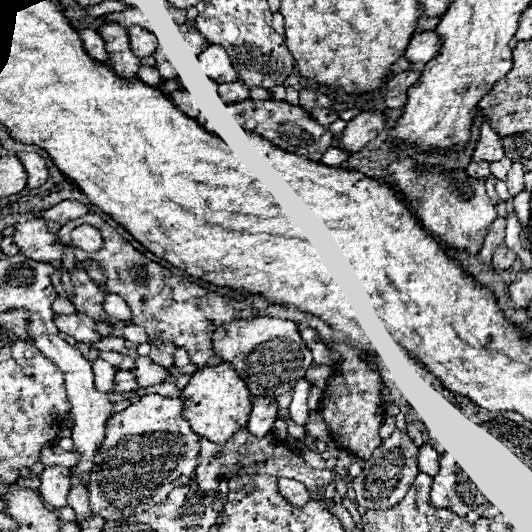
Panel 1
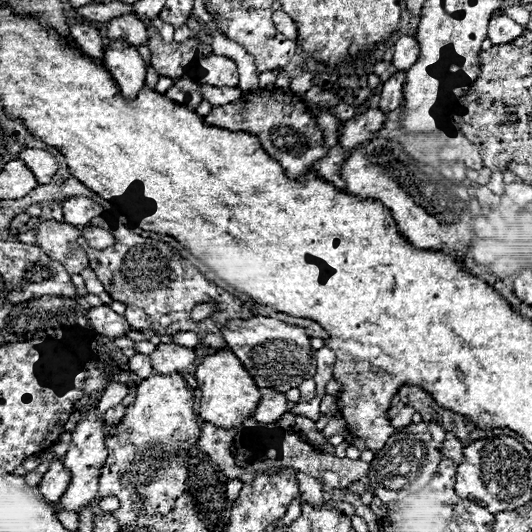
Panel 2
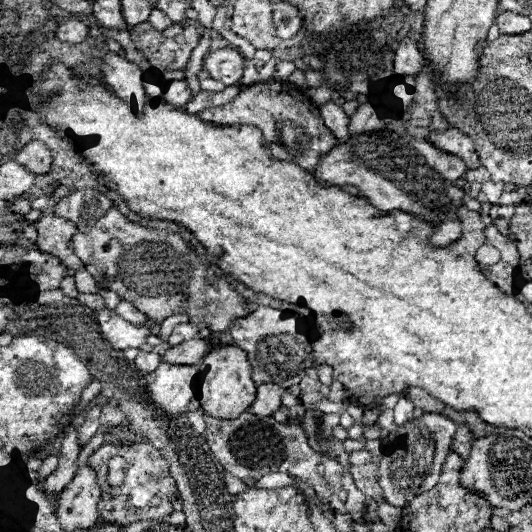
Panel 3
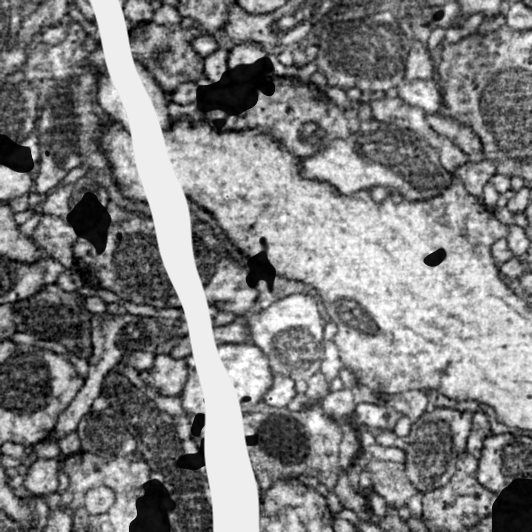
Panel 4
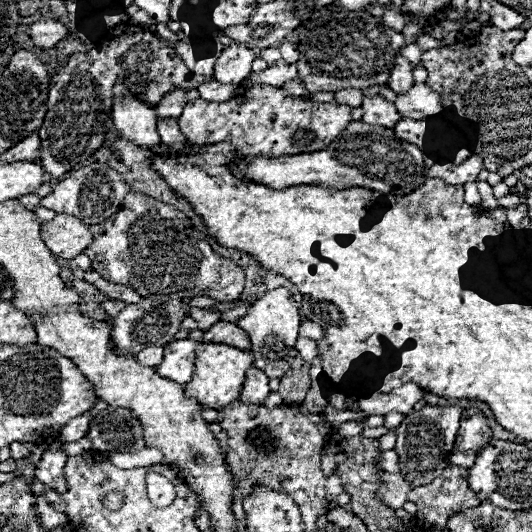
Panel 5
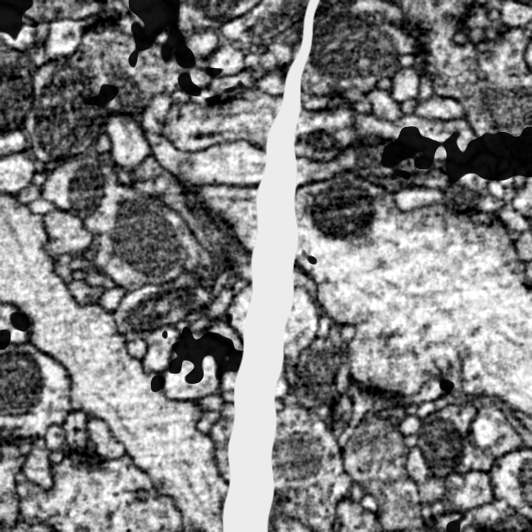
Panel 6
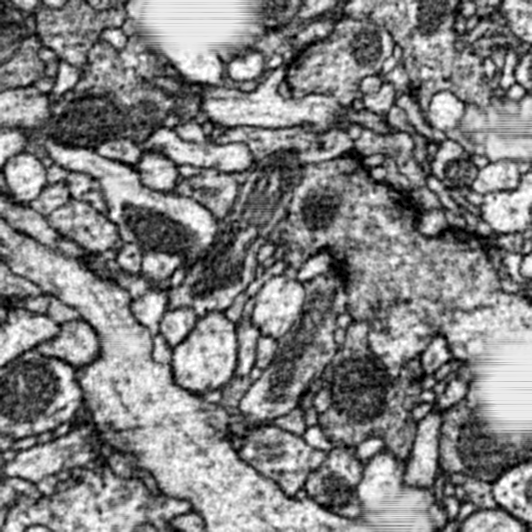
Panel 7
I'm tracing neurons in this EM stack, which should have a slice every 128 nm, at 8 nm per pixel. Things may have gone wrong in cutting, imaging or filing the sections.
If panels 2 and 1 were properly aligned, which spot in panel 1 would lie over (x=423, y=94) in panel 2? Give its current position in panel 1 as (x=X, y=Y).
(x=440, y=87)

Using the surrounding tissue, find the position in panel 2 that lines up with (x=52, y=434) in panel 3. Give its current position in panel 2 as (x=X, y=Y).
(x=48, y=437)

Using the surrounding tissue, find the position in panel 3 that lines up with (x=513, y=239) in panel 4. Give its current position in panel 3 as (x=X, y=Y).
(x=506, y=240)

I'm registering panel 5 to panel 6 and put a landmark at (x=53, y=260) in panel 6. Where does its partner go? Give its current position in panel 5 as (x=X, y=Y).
(x=66, y=263)

